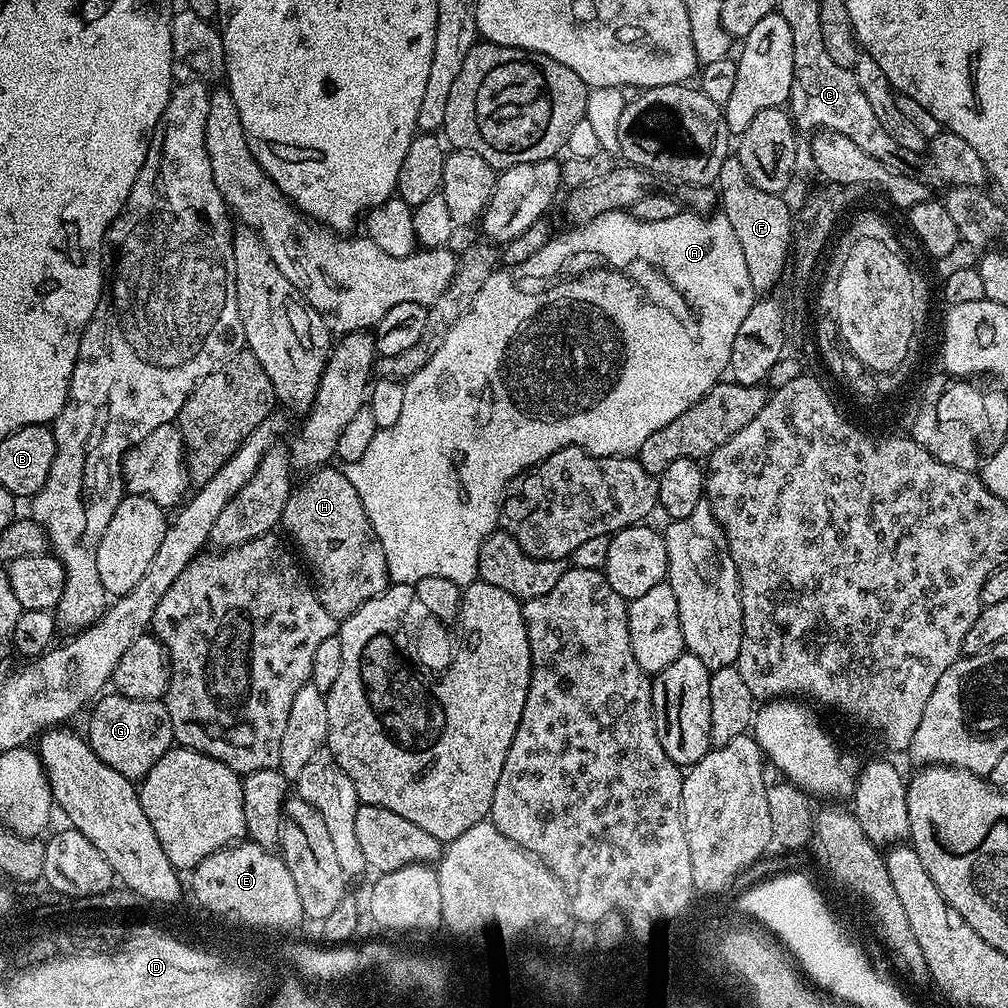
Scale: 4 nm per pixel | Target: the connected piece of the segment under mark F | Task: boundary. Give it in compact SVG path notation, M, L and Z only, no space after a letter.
M735 154L729 156L729 160L721 162L720 173L716 176L718 204L719 207L724 207L721 208L722 214L730 222L734 238L738 238L738 246L742 246L746 270L750 270L752 289L757 294L768 294L783 276L785 279L786 269L790 264L790 253L794 248L792 212L783 200L783 195L754 186L754 182L748 179L740 157Z

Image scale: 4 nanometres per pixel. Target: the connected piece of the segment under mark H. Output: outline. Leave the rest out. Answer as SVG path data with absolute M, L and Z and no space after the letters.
M332 467L315 469L305 484L297 483L291 489L282 528L292 535L291 543L298 552L300 547L299 555L308 559L316 596L326 606L326 614L339 622L354 614L367 600L383 594L390 587L390 581L386 554L367 512L360 505L358 490L354 490L347 471L340 469L339 472Z

